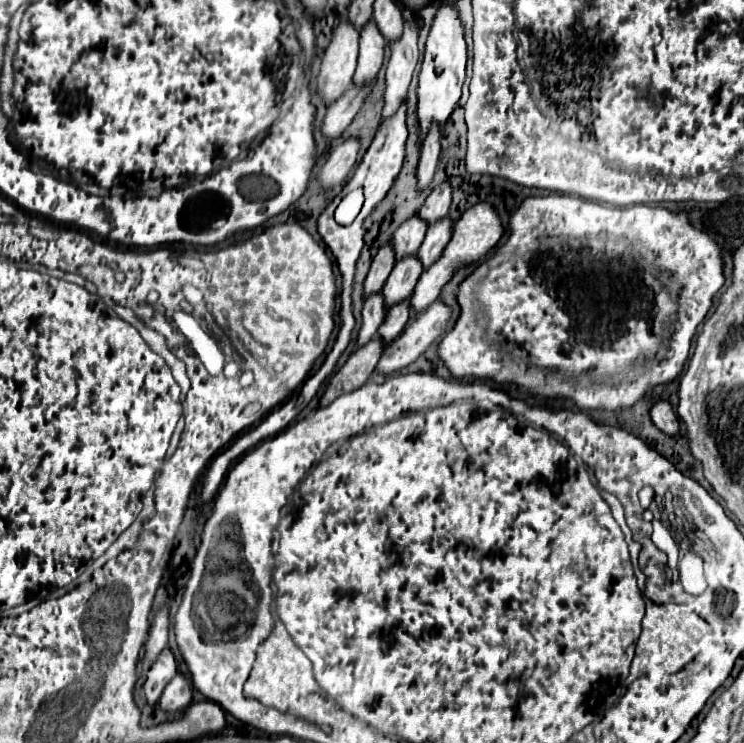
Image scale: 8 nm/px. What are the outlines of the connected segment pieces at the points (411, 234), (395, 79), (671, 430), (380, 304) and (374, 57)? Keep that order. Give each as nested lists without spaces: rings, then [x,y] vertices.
[[[417,213],[413,217],[409,217],[405,223],[401,223],[397,233],[393,235],[395,257],[401,259],[403,255],[417,253],[423,237],[425,237],[425,231],[427,231],[427,225],[425,225],[425,221],[421,221],[421,217],[417,217]]]
[[[405,21],[403,35],[391,43],[391,59],[387,65],[387,89],[385,89],[385,107],[383,117],[391,117],[399,105],[403,103],[413,69],[417,65],[419,49],[417,49],[419,31],[413,23]]]
[[[657,399],[657,401],[653,401],[649,413],[651,413],[653,423],[655,423],[663,433],[667,433],[667,435],[675,435],[675,433],[677,433],[677,429],[679,429],[679,421],[677,421],[675,413],[671,411],[669,401],[665,401],[665,399]]]
[[[373,293],[373,297],[365,297],[365,305],[363,305],[363,327],[359,331],[359,339],[357,345],[367,343],[369,339],[373,339],[377,335],[379,325],[385,319],[385,299],[381,297],[381,293]]]
[[[369,19],[361,27],[361,39],[359,39],[359,65],[355,71],[353,81],[375,81],[377,71],[383,63],[383,47],[385,39],[381,37],[381,31],[377,29],[375,21]]]

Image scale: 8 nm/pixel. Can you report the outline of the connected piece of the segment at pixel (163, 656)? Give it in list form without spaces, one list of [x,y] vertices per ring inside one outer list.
[[[163,649],[155,663],[149,667],[147,681],[145,681],[145,697],[151,705],[155,705],[165,689],[165,685],[171,681],[171,677],[177,673],[177,663],[171,653],[171,649]]]

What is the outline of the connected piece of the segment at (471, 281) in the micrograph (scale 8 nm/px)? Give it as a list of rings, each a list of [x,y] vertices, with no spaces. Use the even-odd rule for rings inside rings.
[[[549,195],[549,197],[529,197],[521,203],[521,207],[511,215],[511,234],[505,245],[498,247],[493,256],[487,257],[484,261],[473,267],[472,273],[459,285],[459,303],[461,303],[461,317],[455,323],[453,331],[449,331],[441,345],[439,345],[439,357],[445,361],[445,365],[451,369],[453,377],[457,379],[485,379],[491,377],[497,383],[515,384],[522,393],[528,393],[538,398],[539,400],[551,400],[559,397],[569,397],[573,399],[581,409],[617,409],[617,407],[629,407],[633,405],[639,397],[645,395],[645,391],[649,387],[655,387],[659,383],[669,383],[671,379],[677,377],[677,373],[681,371],[691,346],[691,337],[695,335],[697,325],[703,321],[703,317],[707,315],[713,295],[723,287],[725,279],[723,279],[723,265],[721,265],[721,249],[717,247],[717,243],[703,231],[697,231],[689,225],[687,215],[685,213],[669,213],[667,209],[661,207],[647,207],[647,205],[631,205],[631,207],[607,207],[607,205],[597,205],[595,201],[585,201],[579,197],[565,197],[565,195]],[[603,235],[601,247],[603,247],[603,257],[597,257],[597,253],[601,253],[601,249],[597,249],[595,245],[591,245],[589,237],[599,237]],[[605,235],[617,235],[617,237],[625,237],[627,241],[627,249],[629,249],[629,257],[631,260],[638,262],[640,255],[640,267],[642,267],[642,279],[639,277],[639,269],[633,263],[625,263],[619,257],[611,259],[607,255],[607,237]],[[659,268],[662,269],[662,277],[657,278],[660,274]],[[662,288],[667,289],[675,295],[675,301],[671,299],[671,295],[667,291],[661,291]],[[671,337],[671,345],[667,351],[659,351],[661,345],[669,343]],[[545,369],[555,369],[555,371],[563,371],[567,375],[575,375],[575,377],[561,377],[561,373],[545,373]]]

